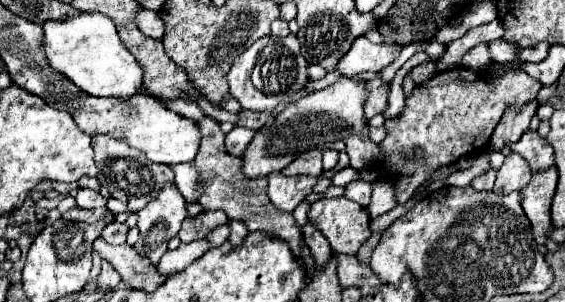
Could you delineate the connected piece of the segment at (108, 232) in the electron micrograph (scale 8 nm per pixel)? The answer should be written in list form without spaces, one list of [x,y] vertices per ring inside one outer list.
[[[111,222],[103,228],[101,232],[101,238],[107,240],[109,244],[123,244],[125,242],[125,236],[127,236],[127,226],[125,224],[119,224],[119,222]]]

